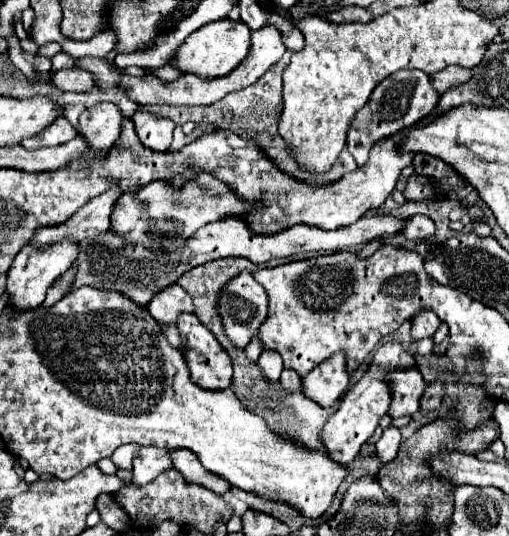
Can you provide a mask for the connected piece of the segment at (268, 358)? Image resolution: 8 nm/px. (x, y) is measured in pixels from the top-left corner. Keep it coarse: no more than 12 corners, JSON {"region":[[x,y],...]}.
{"region":[[265,350],[257,360],[265,380],[277,382],[283,370],[281,356]]}

